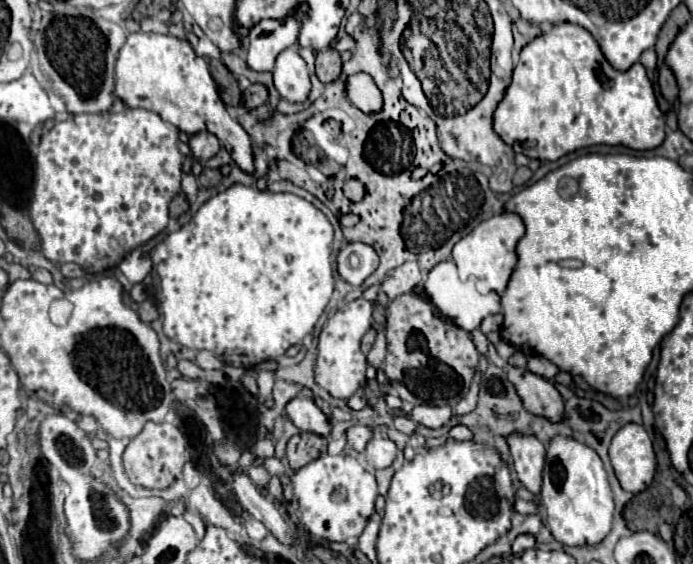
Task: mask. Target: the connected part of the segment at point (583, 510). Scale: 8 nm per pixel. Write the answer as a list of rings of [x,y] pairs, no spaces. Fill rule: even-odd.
[[[555,436],[547,448],[541,502],[547,512],[547,528],[565,546],[597,546],[613,526],[613,494],[601,458],[589,446]]]

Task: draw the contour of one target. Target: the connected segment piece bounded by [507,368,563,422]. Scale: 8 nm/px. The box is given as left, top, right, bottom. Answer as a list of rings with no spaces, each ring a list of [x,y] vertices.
[[[525,368],[509,370],[507,378],[515,386],[527,412],[551,418],[551,422],[559,422],[559,418],[563,418],[563,398],[549,380],[531,374]]]

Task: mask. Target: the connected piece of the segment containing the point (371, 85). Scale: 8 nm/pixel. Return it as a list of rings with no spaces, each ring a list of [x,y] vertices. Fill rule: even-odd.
[[[369,74],[347,78],[347,98],[363,112],[377,112],[381,108],[381,92]]]

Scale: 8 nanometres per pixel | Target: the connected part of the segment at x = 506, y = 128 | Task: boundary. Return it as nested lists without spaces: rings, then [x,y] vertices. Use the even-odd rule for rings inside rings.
[[[557,24],[549,34],[535,38],[521,50],[521,62],[513,70],[513,82],[495,110],[493,124],[503,142],[525,156],[537,160],[557,160],[593,144],[621,144],[633,150],[653,150],[665,140],[666,116],[657,106],[655,92],[643,64],[635,62],[629,70],[617,72],[603,58],[599,44],[585,28],[575,24]],[[527,142],[535,142],[537,146],[523,148],[521,144]]]

